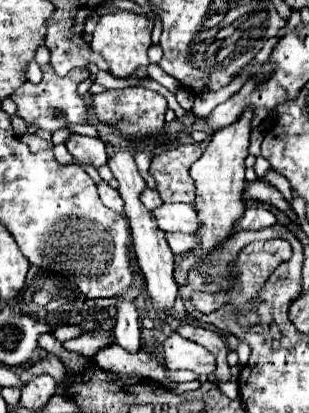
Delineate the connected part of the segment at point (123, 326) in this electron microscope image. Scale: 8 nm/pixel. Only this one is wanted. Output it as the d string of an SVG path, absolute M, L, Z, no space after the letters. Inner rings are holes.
M120 300L116 304L117 322L114 327L114 337L120 347L126 351L138 351L141 339L141 326L138 322L138 312L133 304L128 300Z

